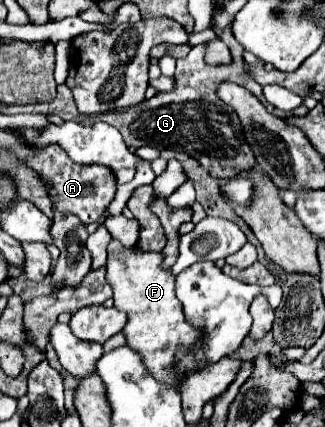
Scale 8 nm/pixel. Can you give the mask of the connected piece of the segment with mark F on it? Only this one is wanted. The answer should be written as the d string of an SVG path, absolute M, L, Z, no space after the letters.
M111 240L107 246L107 280L113 286L113 300L115 300L115 308L123 310L129 314L129 322L123 328L123 334L127 338L127 346L131 346L133 350L137 350L143 360L147 370L153 372L153 376L159 382L167 382L167 384L177 384L177 388L181 386L185 376L175 376L171 366L173 366L173 356L177 352L179 346L193 346L199 342L201 332L195 330L183 316L183 308L175 296L175 276L169 274L169 270L161 268L163 262L163 254L161 252L143 252L139 248L123 248L119 244L119 240Z

